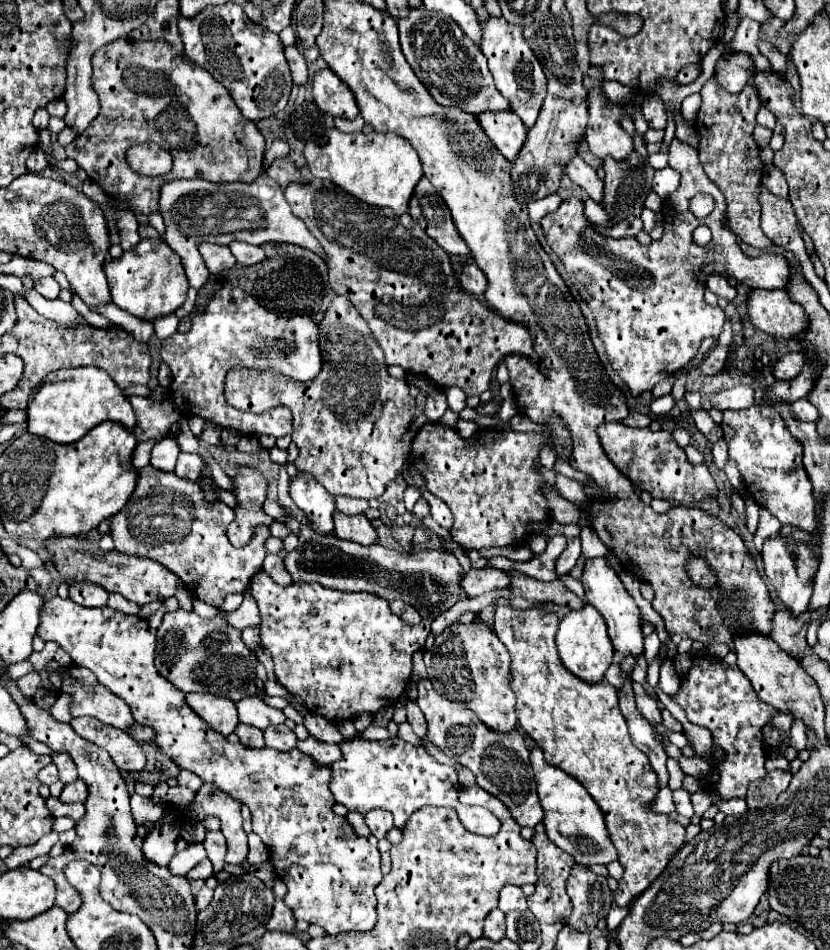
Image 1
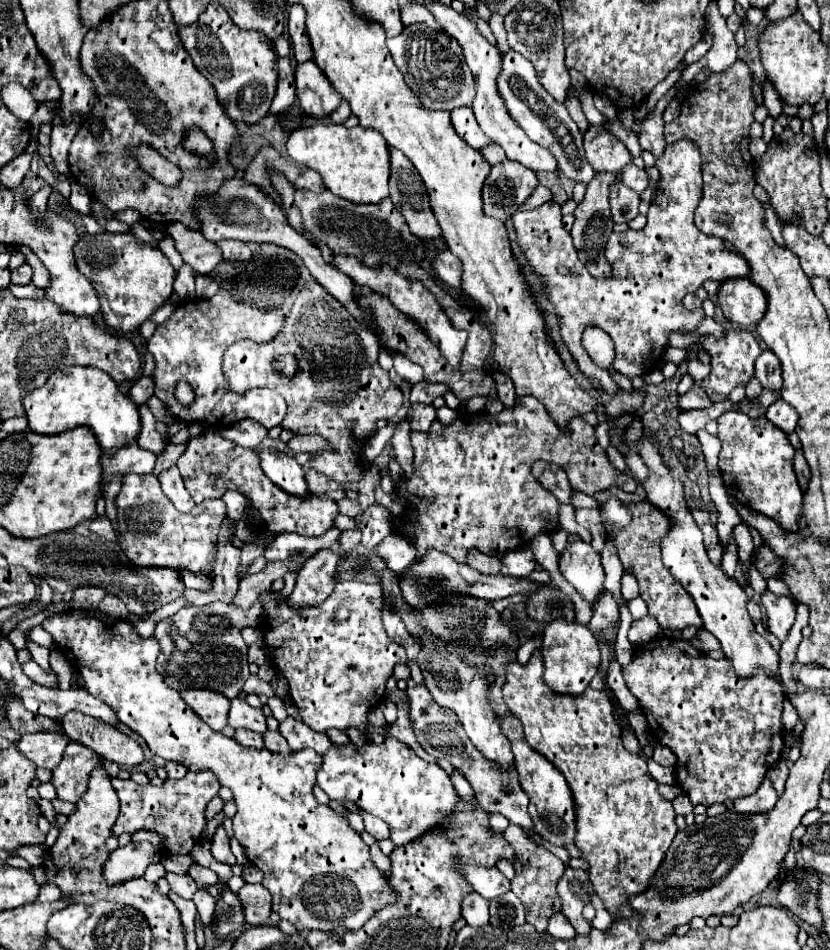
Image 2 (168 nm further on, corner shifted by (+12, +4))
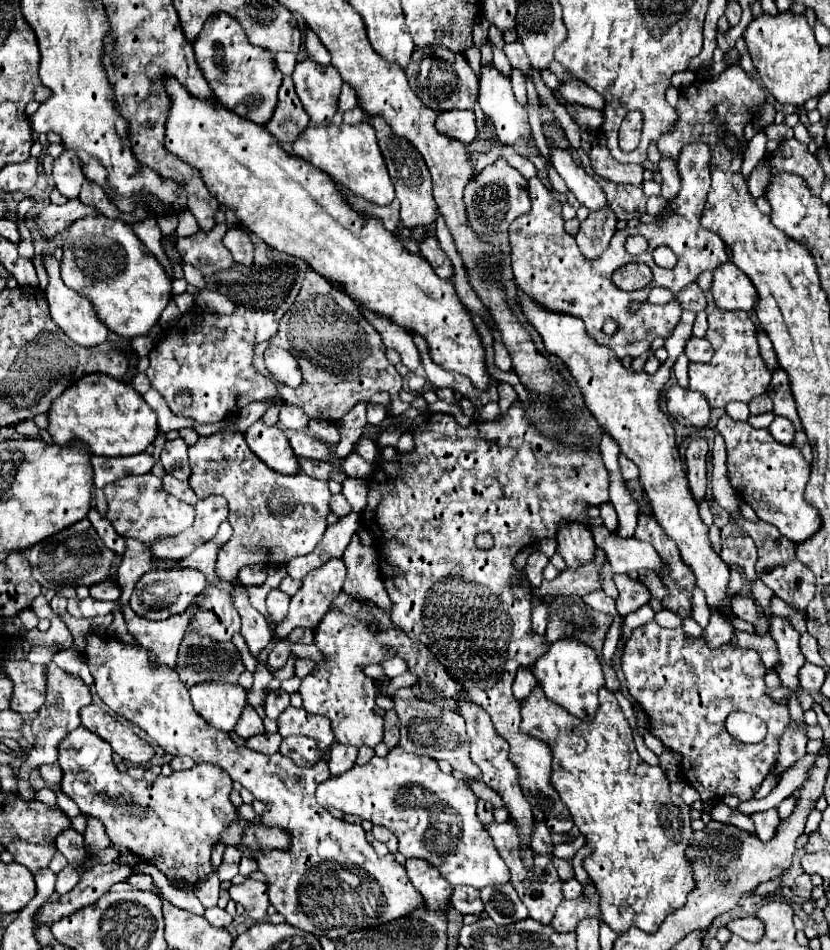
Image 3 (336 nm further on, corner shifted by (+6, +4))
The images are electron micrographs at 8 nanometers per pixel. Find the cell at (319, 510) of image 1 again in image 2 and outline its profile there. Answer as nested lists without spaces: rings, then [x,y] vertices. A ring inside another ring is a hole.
[[[264,450],[260,452],[260,464],[264,474],[284,492],[296,498],[306,498],[310,494],[306,478],[304,478],[304,470],[292,456]]]

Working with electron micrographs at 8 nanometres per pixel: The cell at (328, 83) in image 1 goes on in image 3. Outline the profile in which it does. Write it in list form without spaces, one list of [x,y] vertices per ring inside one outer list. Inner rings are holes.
[[[306,58],[294,66],[292,82],[310,120],[314,124],[330,124],[338,110],[342,86],[342,76],[334,66],[320,66]]]

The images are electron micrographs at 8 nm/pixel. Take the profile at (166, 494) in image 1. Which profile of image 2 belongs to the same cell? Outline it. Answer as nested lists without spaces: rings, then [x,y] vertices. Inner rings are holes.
[[[126,474],[122,490],[116,496],[118,508],[118,544],[136,566],[184,566],[190,572],[202,572],[214,566],[216,536],[224,520],[226,505],[222,500],[204,500],[190,512],[178,512],[164,496],[154,474]]]

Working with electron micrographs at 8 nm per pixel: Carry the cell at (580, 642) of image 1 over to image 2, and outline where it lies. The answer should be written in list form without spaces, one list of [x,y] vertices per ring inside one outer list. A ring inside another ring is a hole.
[[[564,618],[552,620],[544,626],[542,636],[542,656],[544,656],[544,678],[546,684],[560,694],[582,694],[590,680],[596,676],[600,666],[600,650],[594,634],[588,626],[578,622],[566,622]]]

